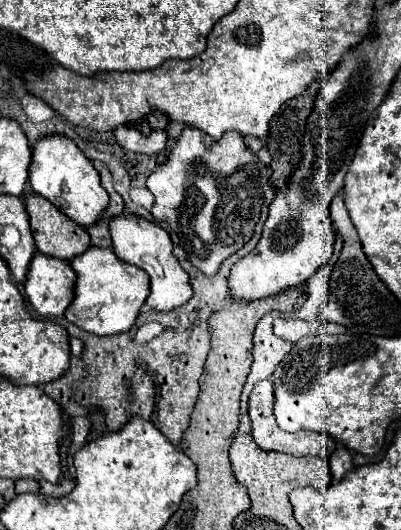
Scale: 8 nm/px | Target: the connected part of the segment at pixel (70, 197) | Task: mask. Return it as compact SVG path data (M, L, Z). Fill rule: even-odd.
M46 134L32 146L32 162L28 166L32 190L46 196L60 212L88 228L100 220L104 208L108 206L108 194L100 184L100 174L94 170L86 154L64 134Z

